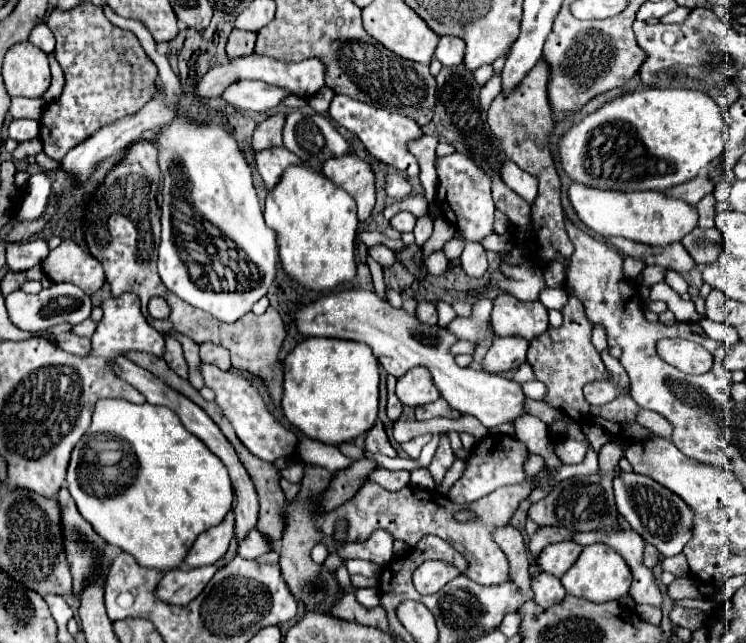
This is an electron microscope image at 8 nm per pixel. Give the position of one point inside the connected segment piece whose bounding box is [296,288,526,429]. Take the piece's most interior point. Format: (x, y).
(399, 342)

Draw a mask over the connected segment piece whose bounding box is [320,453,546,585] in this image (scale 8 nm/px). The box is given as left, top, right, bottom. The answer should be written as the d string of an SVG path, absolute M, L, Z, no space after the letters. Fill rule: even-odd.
M530 453L528 459L524 461L524 473L526 479L520 485L508 485L508 487L500 487L496 491L492 491L490 495L470 503L470 505L456 505L452 503L448 497L440 495L438 491L428 491L428 489L418 489L418 487L404 487L400 491L386 491L384 487L380 487L378 483L364 483L362 489L354 495L354 499L350 499L350 503L340 505L338 509L326 513L320 521L322 533L326 537L330 537L334 533L334 523L338 519L348 519L348 541L366 541L370 537L372 531L376 529L386 529L394 535L394 539L406 541L410 547L414 547L424 535L436 535L440 539L444 539L446 543L460 552L468 561L468 571L466 575L480 583L480 585L500 585L510 581L510 567L508 567L508 559L504 555L504 551L496 545L492 533L500 527L506 527L514 515L514 511L518 509L520 501L526 499L532 491L534 491L534 475L538 475L542 471L544 465L544 457ZM458 511L472 511L474 519L460 523L456 521L454 513Z

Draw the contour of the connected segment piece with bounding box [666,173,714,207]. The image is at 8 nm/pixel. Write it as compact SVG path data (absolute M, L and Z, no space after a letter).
M704 173L704 175L698 175L696 179L680 185L680 187L670 187L666 191L666 195L670 195L672 199L684 199L686 203L690 203L694 207L704 195L708 195L712 191L714 191L714 185L710 183L708 175Z

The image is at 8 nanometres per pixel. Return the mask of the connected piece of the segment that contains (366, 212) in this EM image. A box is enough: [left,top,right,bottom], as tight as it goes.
[322,153,376,221]

